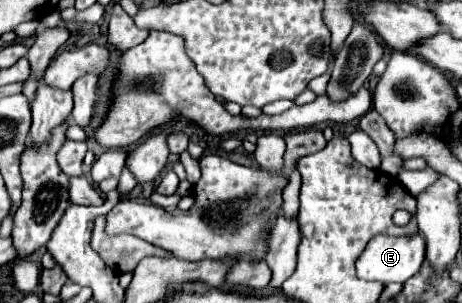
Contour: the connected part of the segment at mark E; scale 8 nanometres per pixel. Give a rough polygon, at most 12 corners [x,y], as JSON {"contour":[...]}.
{"contour":[[374,236],[358,256],[362,280],[400,282],[424,262],[416,236]]}

